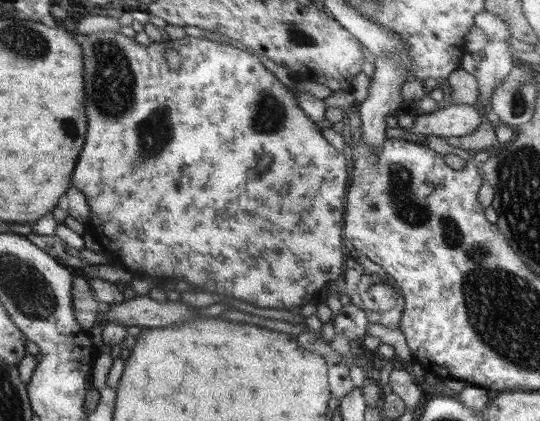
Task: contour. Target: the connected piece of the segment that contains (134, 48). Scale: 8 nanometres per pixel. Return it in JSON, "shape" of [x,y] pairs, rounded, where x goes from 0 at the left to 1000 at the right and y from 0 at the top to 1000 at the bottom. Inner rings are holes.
{"shape":[[[183,76],[157,83],[154,100],[150,100],[150,114],[154,114],[154,152],[157,152],[157,166],[154,166],[154,190],[157,190],[157,257],[161,257],[161,328],[157,328],[157,347],[146,366],[146,380],[143,380],[143,394],[139,394],[139,409],[131,418],[135,428],[135,442],[143,451],[150,454],[157,463],[159,477],[169,494],[169,523],[165,523],[161,537],[172,534],[172,542],[180,546],[180,556],[187,561],[176,561],[180,575],[189,584],[194,596],[200,596],[211,618],[224,618],[219,627],[222,632],[243,632],[243,641],[257,641],[257,646],[269,646],[272,656],[309,656],[309,660],[328,660],[328,665],[339,665],[339,670],[350,670],[350,675],[361,675],[376,689],[387,689],[387,694],[402,694],[402,698],[413,698],[413,703],[428,703],[428,708],[450,708],[454,717],[476,717],[472,727],[483,727],[483,732],[513,732],[548,739],[572,720],[585,720],[589,703],[604,675],[615,667],[630,670],[633,651],[637,648],[637,615],[639,615],[639,587],[635,582],[635,537],[637,537],[637,501],[641,499],[641,470],[643,444],[643,375],[637,366],[624,359],[613,342],[598,325],[594,304],[585,290],[580,290],[554,252],[548,235],[548,221],[531,207],[531,202],[520,197],[513,181],[506,171],[498,169],[469,128],[459,121],[446,119],[424,102],[402,100],[387,95],[380,88],[357,88],[344,83],[339,95],[313,93],[311,97],[278,100],[276,109],[257,107],[243,88],[228,83],[226,76]],[[313,114],[324,114],[328,119],[339,119],[339,162],[331,166],[317,166],[309,162],[309,147],[302,138],[306,119]]]}

